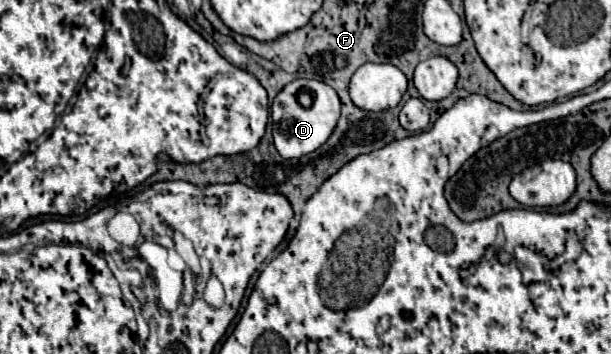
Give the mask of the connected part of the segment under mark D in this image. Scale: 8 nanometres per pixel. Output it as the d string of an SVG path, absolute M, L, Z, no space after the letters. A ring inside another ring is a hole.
M296 79L296 81L288 83L272 101L274 147L284 159L304 157L326 143L326 139L332 135L338 119L340 119L340 97L330 85L326 85L322 81L314 81L314 79ZM302 89L306 89L312 95L312 107L308 107L308 109L304 109L298 103L298 93Z

